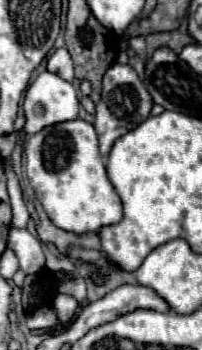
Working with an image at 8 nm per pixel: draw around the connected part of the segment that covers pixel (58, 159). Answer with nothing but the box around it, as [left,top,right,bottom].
[25,119,123,235]

